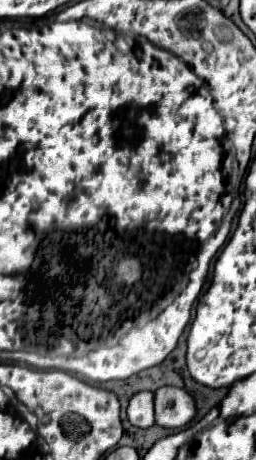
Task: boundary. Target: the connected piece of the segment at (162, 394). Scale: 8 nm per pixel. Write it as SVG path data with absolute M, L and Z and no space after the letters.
M163 386L155 392L155 420L163 428L187 426L197 414L193 396L175 386Z

